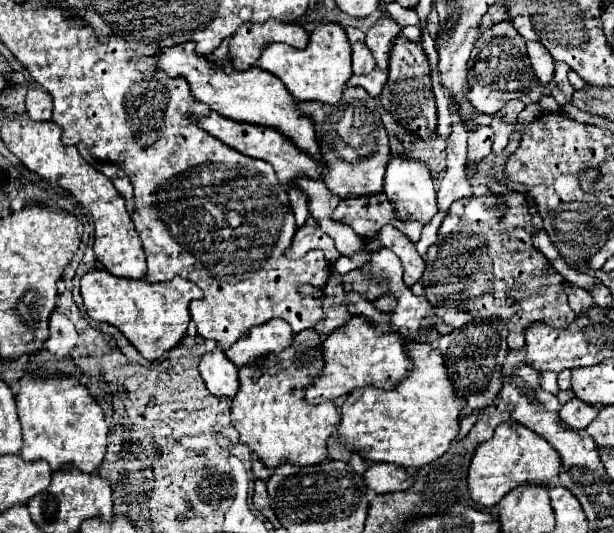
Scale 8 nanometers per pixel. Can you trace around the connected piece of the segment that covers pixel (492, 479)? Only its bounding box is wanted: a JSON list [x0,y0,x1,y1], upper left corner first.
[469,421,561,505]

